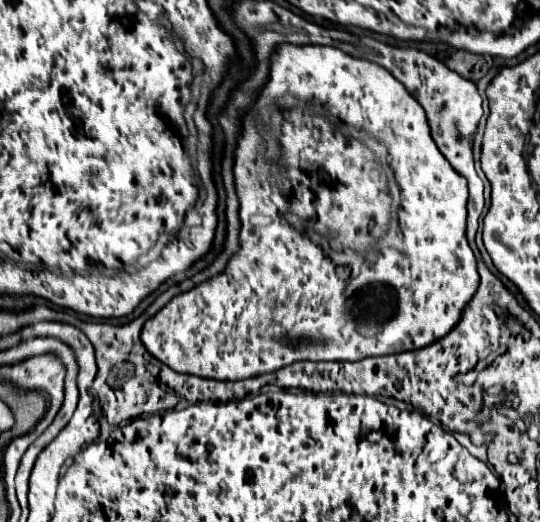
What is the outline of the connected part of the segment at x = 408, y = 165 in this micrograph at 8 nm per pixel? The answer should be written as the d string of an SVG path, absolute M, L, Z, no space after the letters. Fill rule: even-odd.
M281 43L271 55L269 79L259 89L251 112L243 117L242 128L233 153L233 175L241 219L239 249L233 253L223 273L175 295L163 309L145 321L139 339L147 353L177 373L239 381L277 371L295 361L361 361L373 355L421 349L445 337L459 323L479 287L477 261L465 237L467 179L463 179L463 175L459 175L441 155L431 139L423 107L387 69L351 57L335 47ZM285 91L293 93L297 103L309 103L309 97L313 97L337 119L355 129L367 129L375 141L389 149L389 163L395 171L403 199L399 209L397 245L385 245L385 253L381 253L377 267L369 269L365 265L359 279L353 281L353 293L347 293L349 267L345 267L345 273L337 273L337 267L327 255L303 237L303 233L293 227L283 227L287 223L279 219L279 211L269 199L273 191L270 169L278 164L280 157L264 158L270 141L259 135L262 134L261 121L267 117L262 110L270 110L271 105L285 99Z

